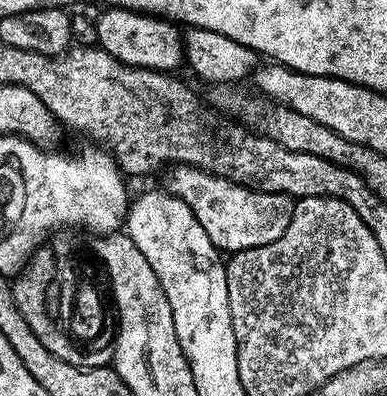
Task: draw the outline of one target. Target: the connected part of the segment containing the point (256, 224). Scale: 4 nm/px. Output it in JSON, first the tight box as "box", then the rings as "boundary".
{"box":[162,165,296,252],"boundary":[[[174,165],[163,176],[162,189],[189,206],[193,216],[197,216],[197,224],[205,228],[209,240],[213,240],[221,252],[273,244],[273,240],[280,238],[285,228],[289,228],[289,220],[293,220],[296,199],[288,194],[266,194],[250,190],[228,178],[218,178],[208,170],[198,170],[196,166]]]}

